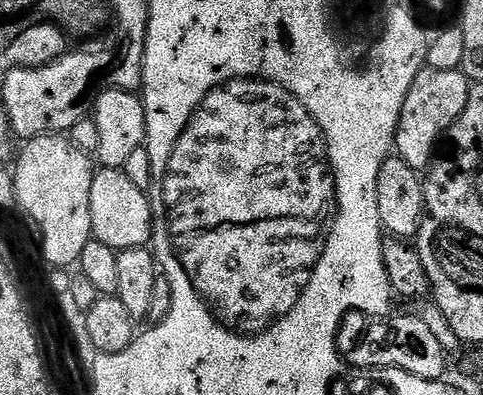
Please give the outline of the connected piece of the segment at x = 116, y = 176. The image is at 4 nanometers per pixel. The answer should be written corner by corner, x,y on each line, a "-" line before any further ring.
117,168
98,169
90,188
92,237
118,251
125,248
142,248
153,240
151,231
151,202
148,193
137,190
133,182

